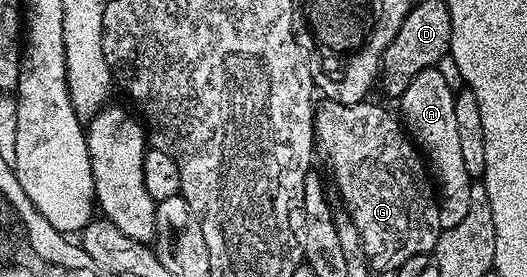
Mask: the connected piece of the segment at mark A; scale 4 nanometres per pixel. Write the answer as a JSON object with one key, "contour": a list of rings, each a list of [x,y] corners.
{"contour":[[[436,67],[418,73],[418,77],[414,77],[414,81],[410,81],[410,85],[406,85],[404,92],[398,96],[398,115],[402,120],[402,126],[412,142],[426,156],[427,166],[435,179],[434,187],[438,192],[440,204],[438,221],[441,228],[453,227],[458,225],[458,221],[465,219],[470,209],[470,189],[474,182],[474,176],[466,173],[466,165],[462,158],[454,118],[455,100],[454,87],[448,84],[447,77]]]}

